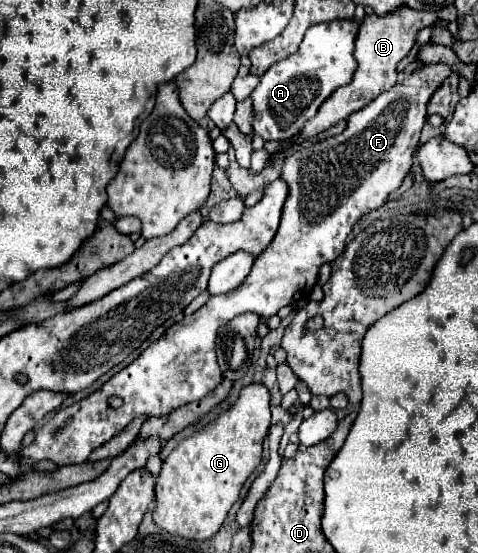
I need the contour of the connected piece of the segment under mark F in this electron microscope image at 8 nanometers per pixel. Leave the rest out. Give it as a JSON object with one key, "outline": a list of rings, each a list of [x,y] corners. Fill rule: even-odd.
{"outline":[[[446,63],[422,65],[408,79],[378,95],[368,107],[352,113],[340,135],[288,153],[280,173],[288,185],[280,227],[274,241],[256,257],[248,277],[234,291],[212,295],[196,313],[188,315],[188,321],[172,325],[136,361],[108,379],[90,397],[60,409],[36,431],[34,441],[20,451],[24,467],[40,459],[62,459],[62,465],[84,463],[96,447],[110,441],[136,417],[144,413],[150,417],[166,415],[210,393],[222,381],[214,351],[222,321],[230,321],[246,311],[272,317],[278,309],[308,297],[316,285],[318,269],[324,263],[332,263],[344,251],[352,225],[364,213],[378,209],[402,185],[412,167],[412,153],[420,141],[428,101],[450,73],[452,69]],[[112,395],[124,401],[120,409],[108,405]]]}

